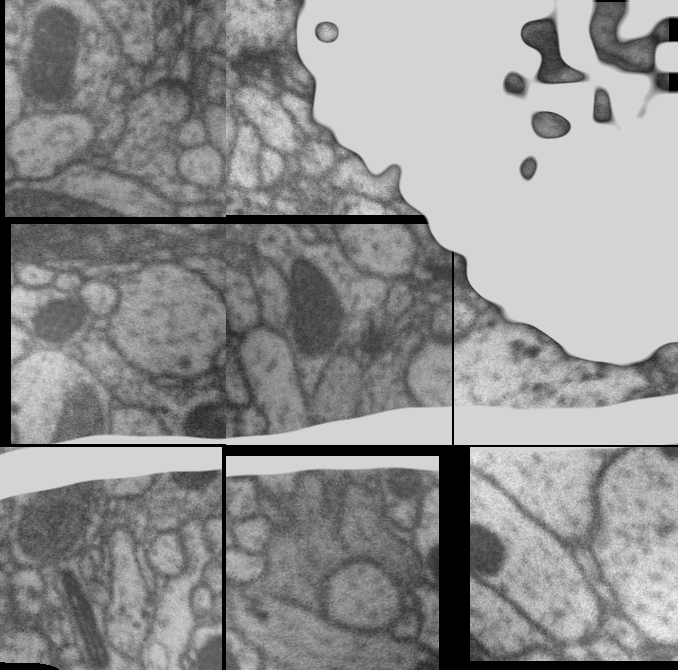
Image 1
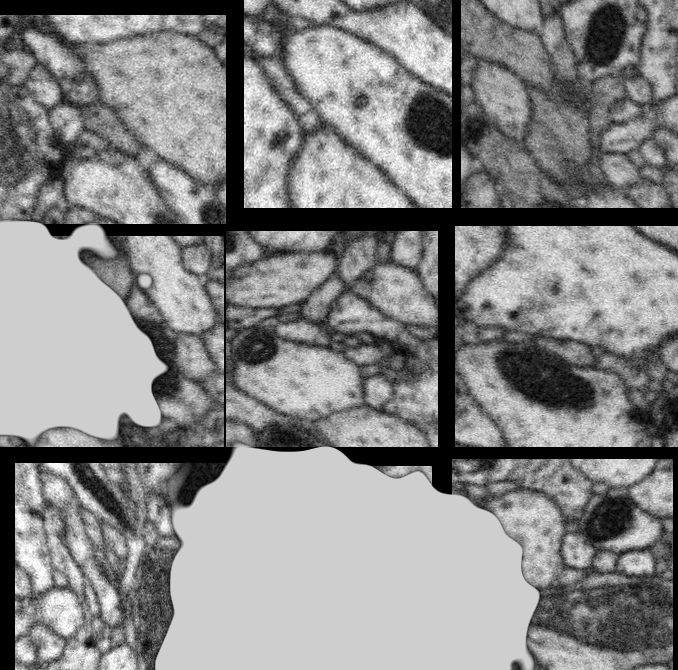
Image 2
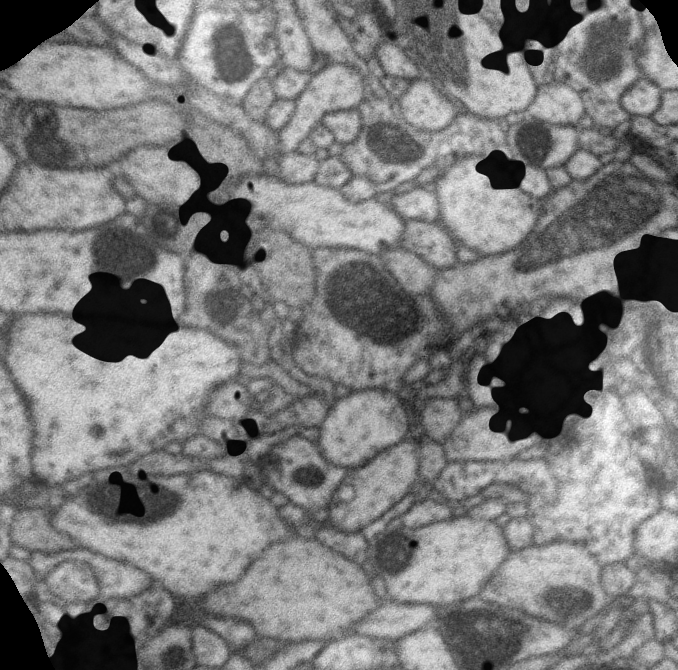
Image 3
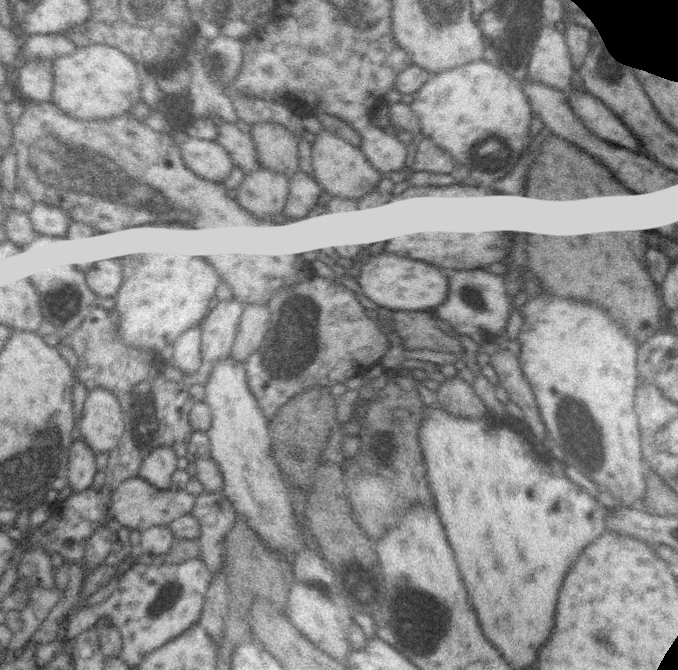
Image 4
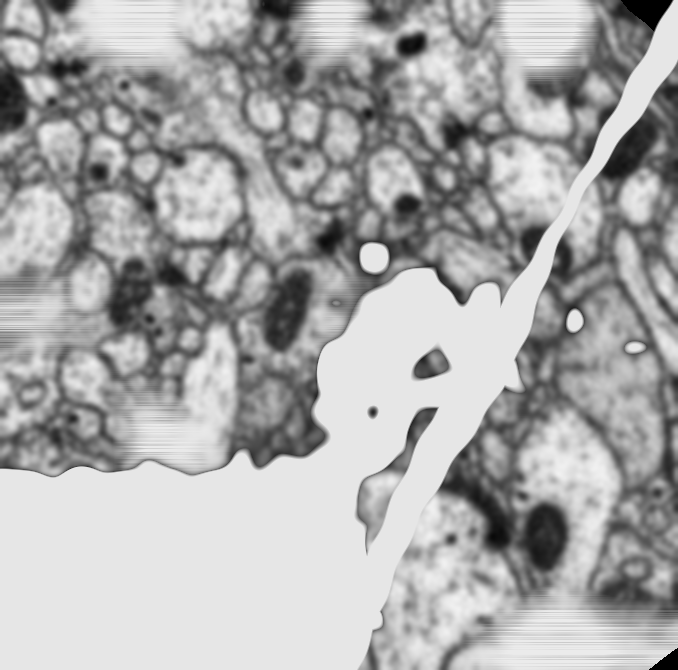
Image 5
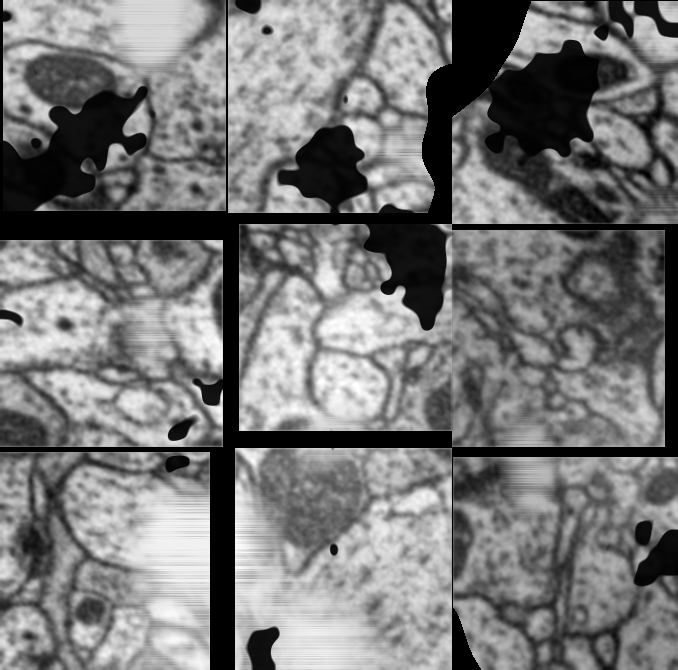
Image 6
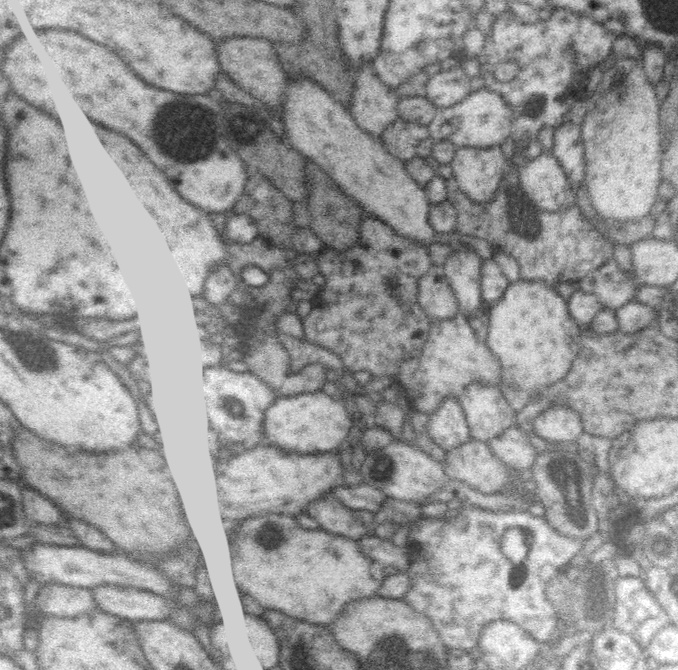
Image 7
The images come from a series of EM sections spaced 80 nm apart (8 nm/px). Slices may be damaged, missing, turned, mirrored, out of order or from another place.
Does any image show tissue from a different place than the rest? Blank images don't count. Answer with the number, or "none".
6

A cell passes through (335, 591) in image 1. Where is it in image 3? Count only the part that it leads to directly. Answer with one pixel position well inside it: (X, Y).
(157, 174)

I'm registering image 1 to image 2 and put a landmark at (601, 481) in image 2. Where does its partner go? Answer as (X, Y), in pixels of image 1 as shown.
(68, 363)

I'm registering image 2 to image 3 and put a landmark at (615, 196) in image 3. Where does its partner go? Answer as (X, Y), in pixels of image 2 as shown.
(636, 606)

